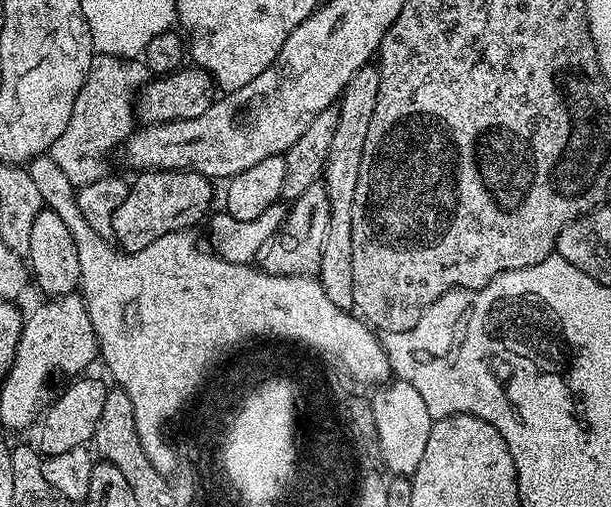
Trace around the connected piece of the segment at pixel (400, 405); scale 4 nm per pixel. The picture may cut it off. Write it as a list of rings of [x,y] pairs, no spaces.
[[[391,380],[376,390],[379,391],[370,401],[376,418],[382,465],[387,465],[392,475],[410,476],[415,473],[417,464],[421,464],[421,455],[425,453],[425,444],[429,441],[433,421],[429,416],[429,408],[425,408],[421,392],[417,392],[417,388],[408,382]]]

